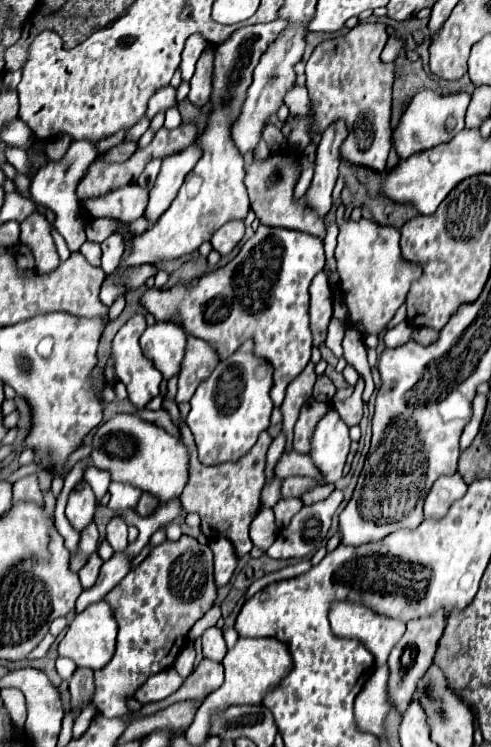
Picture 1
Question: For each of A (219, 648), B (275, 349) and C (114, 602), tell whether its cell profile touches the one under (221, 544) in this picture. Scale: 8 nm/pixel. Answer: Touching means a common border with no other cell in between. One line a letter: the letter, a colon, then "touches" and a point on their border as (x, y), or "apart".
A: apart
B: apart
C: touches (213, 566)

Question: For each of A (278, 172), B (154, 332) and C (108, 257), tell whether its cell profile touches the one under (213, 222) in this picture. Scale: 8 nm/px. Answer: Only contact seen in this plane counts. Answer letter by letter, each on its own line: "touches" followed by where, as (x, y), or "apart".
A: touches (245, 187)
B: apart
C: touches (114, 271)

